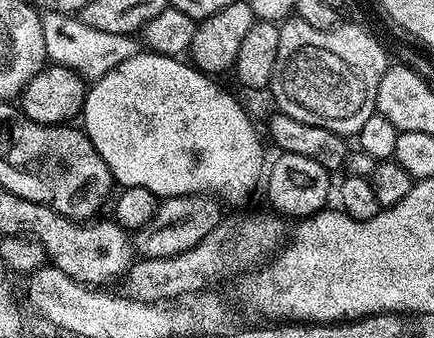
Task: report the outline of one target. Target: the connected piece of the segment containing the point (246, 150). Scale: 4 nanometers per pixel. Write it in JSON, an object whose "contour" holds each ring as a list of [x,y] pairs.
{"contour":[[[145,50],[144,55],[129,54],[126,61],[122,61],[116,68],[110,69],[108,73],[95,80],[87,88],[84,97],[84,110],[82,112],[82,130],[87,135],[89,141],[98,149],[102,161],[110,169],[113,180],[121,188],[141,187],[150,189],[157,197],[171,197],[173,195],[207,195],[215,197],[217,200],[226,202],[232,209],[240,209],[244,202],[252,195],[252,190],[256,186],[261,186],[262,180],[266,175],[266,159],[264,163],[264,147],[260,144],[260,139],[256,136],[256,131],[252,128],[252,119],[244,112],[244,107],[227,91],[224,87],[219,87],[217,80],[211,75],[204,74],[203,71],[192,66],[191,62],[185,61],[180,57],[170,55],[156,55],[150,50]]]}

